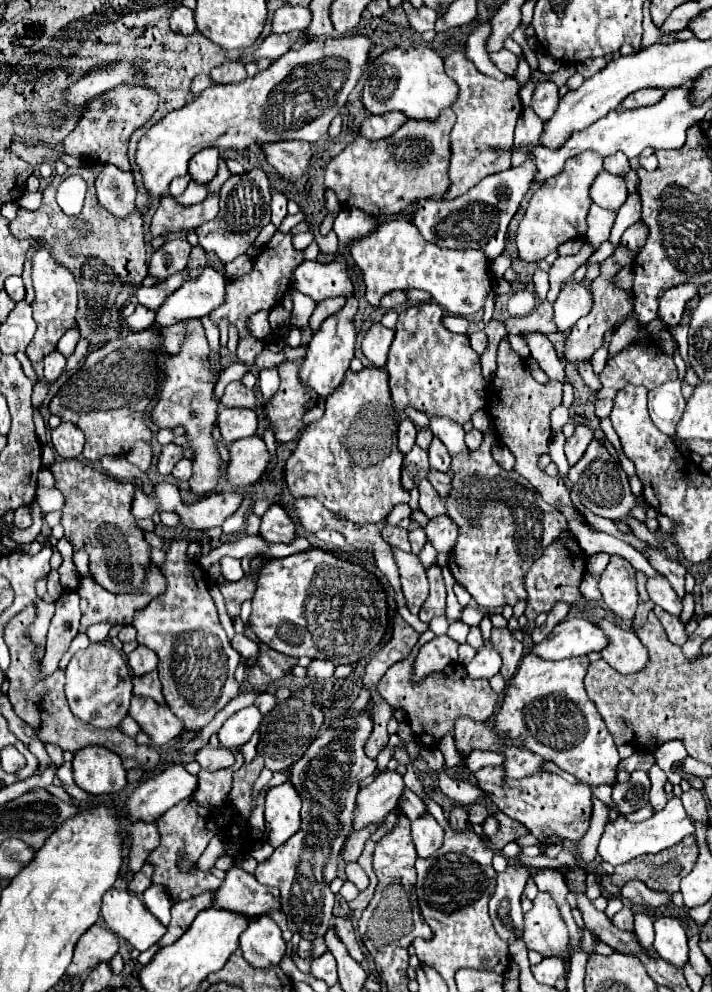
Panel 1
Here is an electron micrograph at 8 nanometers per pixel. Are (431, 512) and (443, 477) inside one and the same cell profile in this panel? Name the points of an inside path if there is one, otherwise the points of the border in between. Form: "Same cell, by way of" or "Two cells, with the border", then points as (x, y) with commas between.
Two cells, with the border (425, 479), (427, 479), (427, 481), (430, 482), (430, 484), (432, 484), (432, 486), (436, 489), (436, 492), (444, 499)

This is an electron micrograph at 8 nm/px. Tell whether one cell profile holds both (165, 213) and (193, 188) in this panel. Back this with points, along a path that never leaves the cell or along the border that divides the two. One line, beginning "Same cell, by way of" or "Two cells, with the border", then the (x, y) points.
Two cells, with the border (174, 197), (174, 200), (176, 200), (176, 202), (179, 202), (182, 206), (193, 206), (194, 204), (203, 202), (207, 198), (207, 195)

